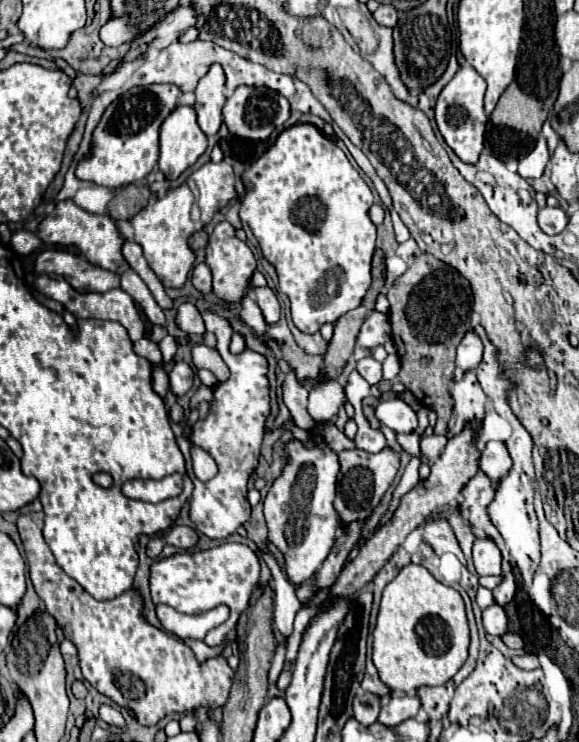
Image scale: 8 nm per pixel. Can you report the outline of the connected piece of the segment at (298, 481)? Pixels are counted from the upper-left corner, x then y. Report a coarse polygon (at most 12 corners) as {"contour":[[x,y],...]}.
{"contour":[[286,444],[290,464],[264,500],[268,540],[302,586],[320,570],[338,526],[340,464]]}

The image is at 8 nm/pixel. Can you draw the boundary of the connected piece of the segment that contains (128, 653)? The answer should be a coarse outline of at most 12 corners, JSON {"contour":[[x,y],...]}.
{"contour":[[42,512],[18,520],[32,584],[82,674],[136,720],[224,706],[200,666],[144,622],[134,590],[92,598],[58,566]]}

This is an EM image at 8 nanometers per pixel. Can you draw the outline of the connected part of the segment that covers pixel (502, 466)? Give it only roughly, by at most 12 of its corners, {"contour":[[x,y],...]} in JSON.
{"contour":[[488,442],[480,468],[500,480],[512,468],[504,442]]}

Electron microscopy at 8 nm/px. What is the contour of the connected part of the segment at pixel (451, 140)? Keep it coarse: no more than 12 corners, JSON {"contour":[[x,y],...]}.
{"contour":[[468,64],[442,90],[436,122],[470,164],[484,148],[484,78]]}

